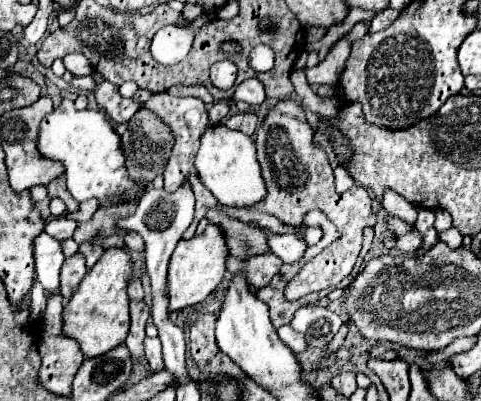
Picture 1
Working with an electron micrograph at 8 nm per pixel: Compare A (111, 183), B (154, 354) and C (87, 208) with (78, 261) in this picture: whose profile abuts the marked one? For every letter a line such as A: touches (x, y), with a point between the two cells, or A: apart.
A: apart
B: apart
C: apart

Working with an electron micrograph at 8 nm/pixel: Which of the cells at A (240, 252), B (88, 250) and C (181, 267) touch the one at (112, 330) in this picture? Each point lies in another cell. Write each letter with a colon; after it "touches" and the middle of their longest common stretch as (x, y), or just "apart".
A: apart
B: touches (97, 260)
C: apart

